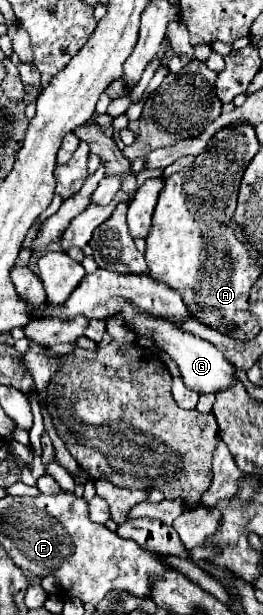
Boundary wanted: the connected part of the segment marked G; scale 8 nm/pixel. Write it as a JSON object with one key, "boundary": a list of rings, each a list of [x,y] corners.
{"boundary":[[[127,304],[127,308],[123,308],[121,314],[125,316],[127,324],[131,324],[137,334],[149,336],[167,356],[171,356],[171,360],[179,366],[181,378],[183,378],[183,382],[185,382],[185,386],[189,390],[193,390],[197,394],[219,394],[219,392],[223,392],[223,390],[227,390],[227,388],[231,388],[235,384],[237,376],[235,376],[233,364],[215,346],[211,346],[209,342],[205,342],[205,340],[201,340],[197,336],[181,332],[173,324],[157,320],[153,314],[147,314],[147,312],[135,308],[133,304]]]}

